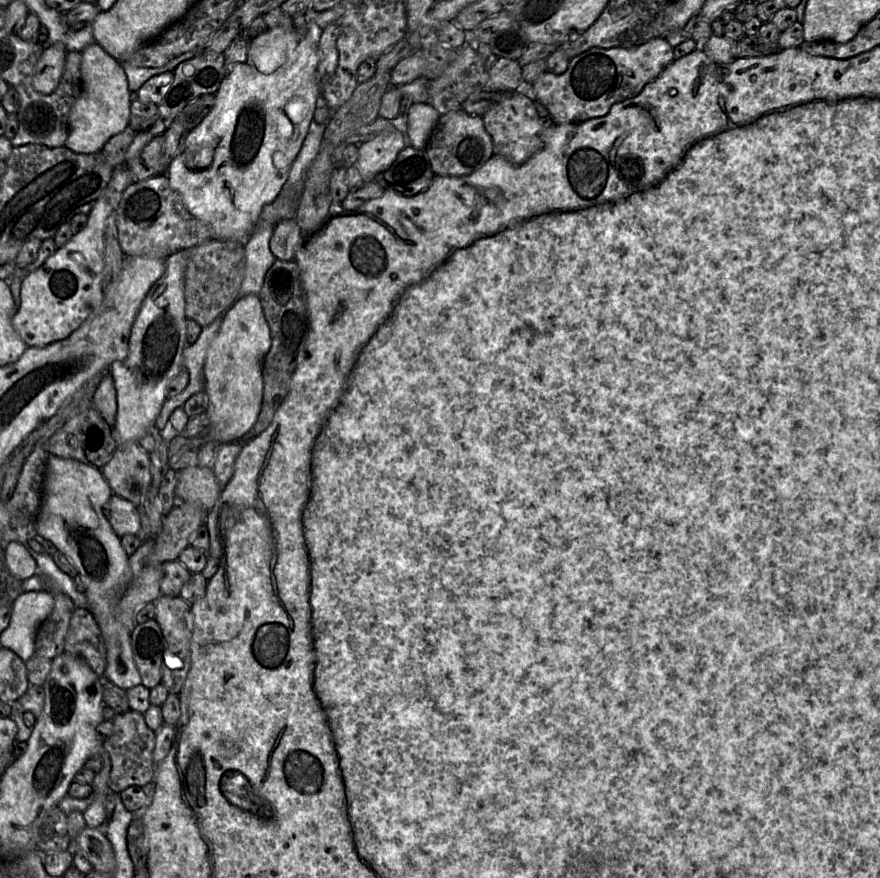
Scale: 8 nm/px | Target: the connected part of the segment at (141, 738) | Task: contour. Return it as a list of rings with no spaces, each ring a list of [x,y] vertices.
[[[132,710],[115,714],[112,723],[113,733],[103,742],[104,751],[109,755],[112,765],[109,776],[111,791],[120,793],[129,786],[148,787],[156,774],[153,762],[155,732],[149,728],[142,713]]]

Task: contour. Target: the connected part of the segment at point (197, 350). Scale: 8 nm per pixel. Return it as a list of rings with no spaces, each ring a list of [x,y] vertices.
[[[223,315],[205,326],[197,341],[193,344],[187,344],[184,348],[182,365],[183,370],[187,371],[189,374],[189,382],[180,394],[171,399],[167,399],[164,402],[154,423],[154,427],[159,431],[164,429],[174,410],[178,407],[182,407],[189,398],[203,391],[203,366],[207,350],[219,332],[222,324],[222,318]]]

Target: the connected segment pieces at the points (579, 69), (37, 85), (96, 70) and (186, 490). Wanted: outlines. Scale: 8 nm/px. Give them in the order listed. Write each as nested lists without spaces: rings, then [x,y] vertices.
[[[664,37],[637,47],[593,47],[571,58],[563,74],[541,74],[530,85],[530,94],[546,107],[554,123],[580,123],[605,116],[614,104],[638,95],[674,60],[673,47]]]
[[[60,43],[50,46],[43,45],[32,78],[33,88],[37,92],[48,95],[57,88],[64,69],[67,52],[66,48]]]
[[[98,43],[90,44],[81,53],[81,93],[70,110],[65,147],[79,154],[94,154],[101,151],[111,137],[123,132],[129,126],[130,91],[121,63],[106,53]]]
[[[192,466],[177,471],[176,505],[185,502],[208,512],[216,506],[221,491],[214,472],[207,467]]]

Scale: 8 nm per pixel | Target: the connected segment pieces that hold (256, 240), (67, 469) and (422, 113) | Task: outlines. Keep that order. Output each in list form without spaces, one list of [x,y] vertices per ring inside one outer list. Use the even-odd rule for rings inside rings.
[[[259,218],[253,234],[244,245],[246,264],[239,297],[251,294],[258,295],[267,271],[276,261],[269,245],[274,226],[260,224]]]
[[[49,455],[36,521],[39,535],[51,541],[75,566],[85,585],[88,610],[97,622],[106,647],[104,678],[127,690],[141,684],[131,648],[131,635],[117,617],[117,601],[134,574],[129,556],[106,518],[103,507],[113,492],[101,469],[73,459]]]
[[[413,103],[405,118],[407,144],[419,150],[426,149],[440,117],[430,104]]]

